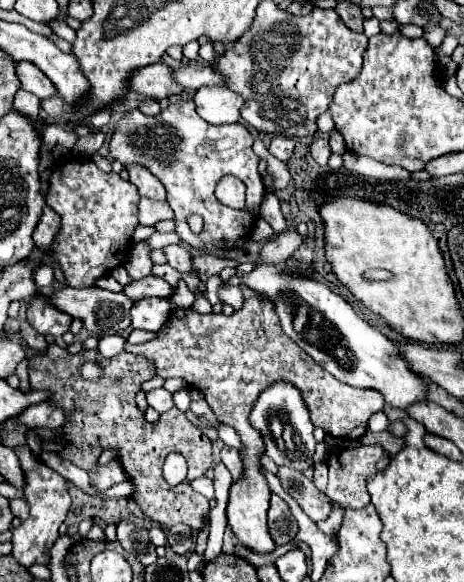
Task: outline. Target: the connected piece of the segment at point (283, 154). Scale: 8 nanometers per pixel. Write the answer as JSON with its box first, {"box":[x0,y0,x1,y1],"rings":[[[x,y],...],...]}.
{"box":[268,135,294,161],"rings":[[[274,135],[272,141],[270,141],[268,151],[270,151],[274,157],[278,157],[280,161],[288,161],[290,155],[292,155],[292,151],[294,151],[294,141],[292,141],[292,137]]]}

